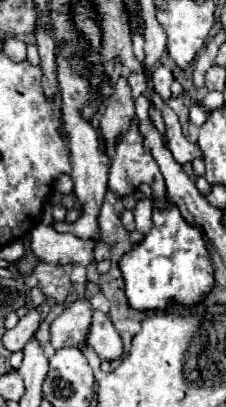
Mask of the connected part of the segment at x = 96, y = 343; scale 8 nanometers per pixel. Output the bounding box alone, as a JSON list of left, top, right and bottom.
[88,311,124,361]

